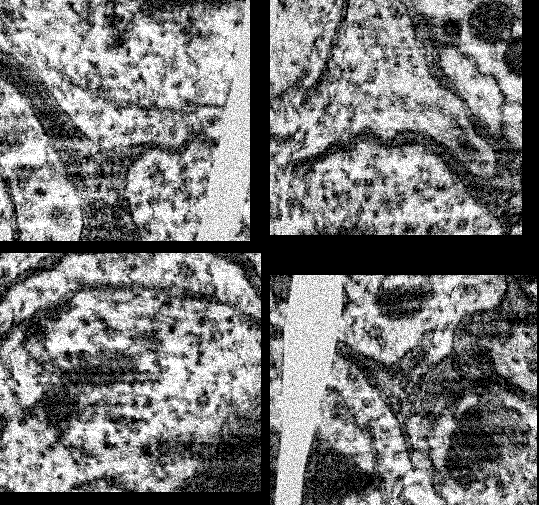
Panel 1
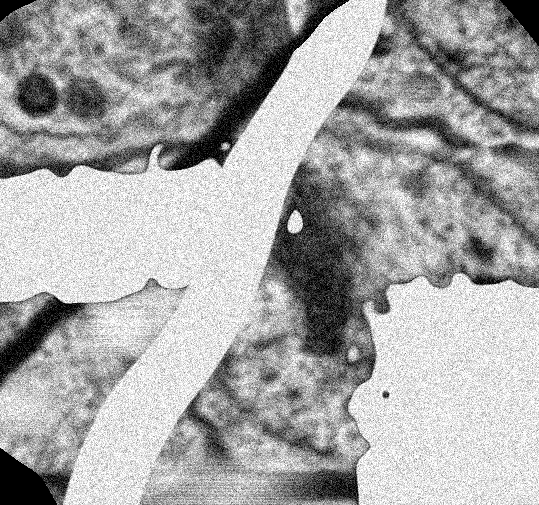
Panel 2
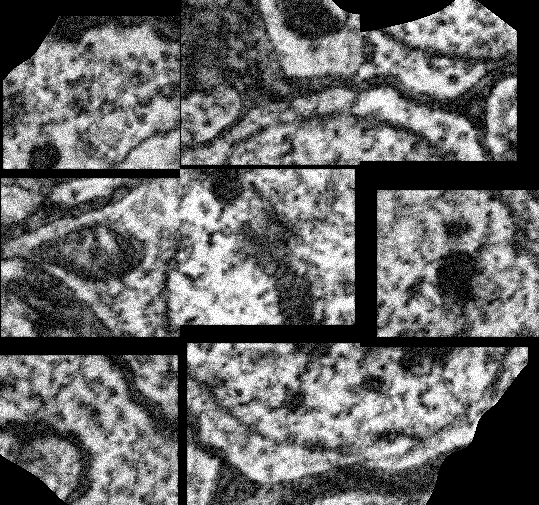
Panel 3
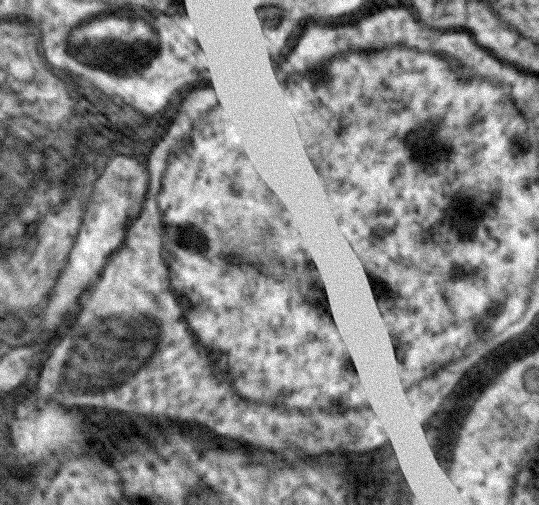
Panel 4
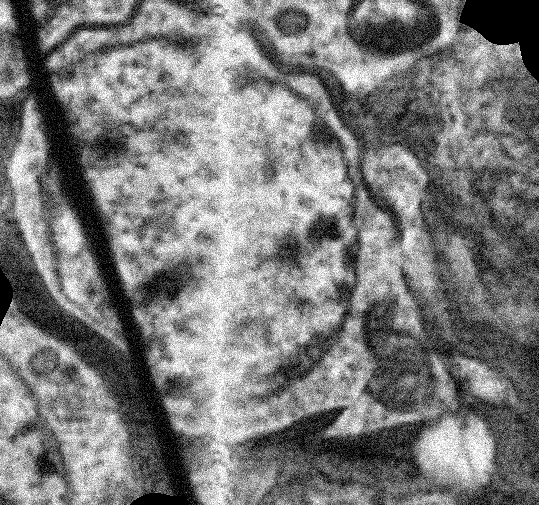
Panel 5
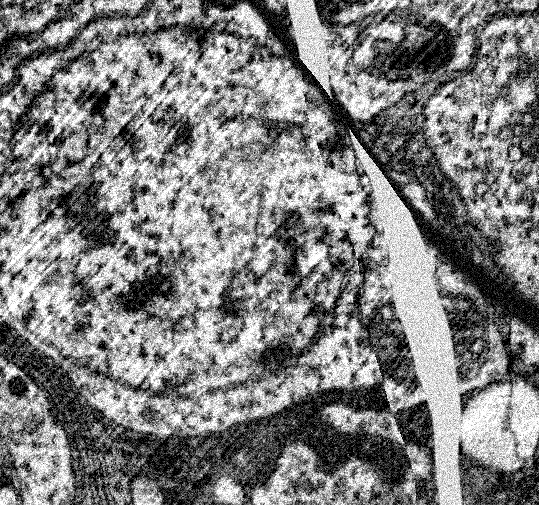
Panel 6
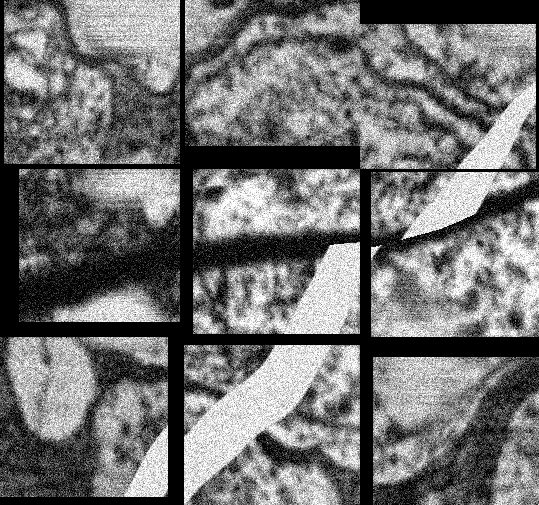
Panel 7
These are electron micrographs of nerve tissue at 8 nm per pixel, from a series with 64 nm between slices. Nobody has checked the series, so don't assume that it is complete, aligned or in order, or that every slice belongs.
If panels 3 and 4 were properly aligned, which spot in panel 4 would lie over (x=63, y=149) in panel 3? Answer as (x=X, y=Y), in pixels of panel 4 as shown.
(x=5, y=295)

